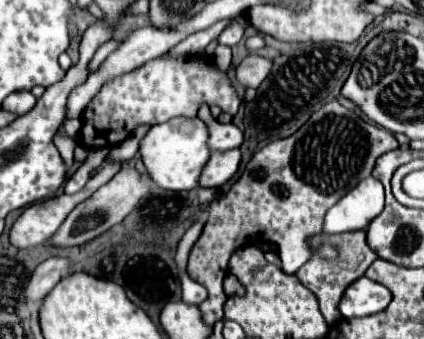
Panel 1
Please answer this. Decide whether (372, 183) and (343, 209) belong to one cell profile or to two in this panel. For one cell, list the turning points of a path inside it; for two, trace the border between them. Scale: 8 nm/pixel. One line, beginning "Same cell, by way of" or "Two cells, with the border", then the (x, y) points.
Same cell, by way of (350, 204)

